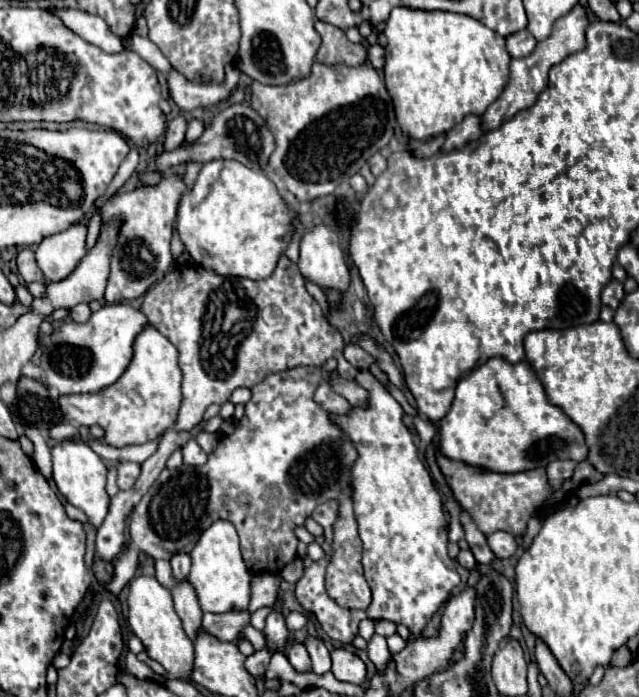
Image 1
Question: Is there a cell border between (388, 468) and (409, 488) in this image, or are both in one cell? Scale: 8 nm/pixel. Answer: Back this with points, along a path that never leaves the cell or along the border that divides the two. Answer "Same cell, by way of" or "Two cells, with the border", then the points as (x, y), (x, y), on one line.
Same cell, by way of (401, 480)

